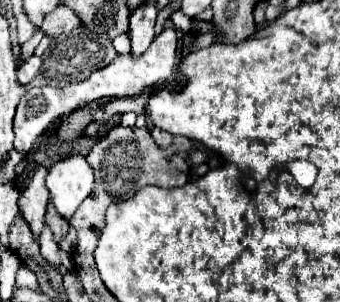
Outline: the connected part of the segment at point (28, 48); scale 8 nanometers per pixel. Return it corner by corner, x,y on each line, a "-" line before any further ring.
36,29
36,31
34,31
34,35
32,35
24,45
22,45
22,57
24,57
24,59
22,59
22,61
18,61
18,65
20,65
20,63
24,63
26,59
30,59
30,57
34,55
34,49
36,49
36,47
38,47
38,43
42,41
42,37
44,37
42,29

